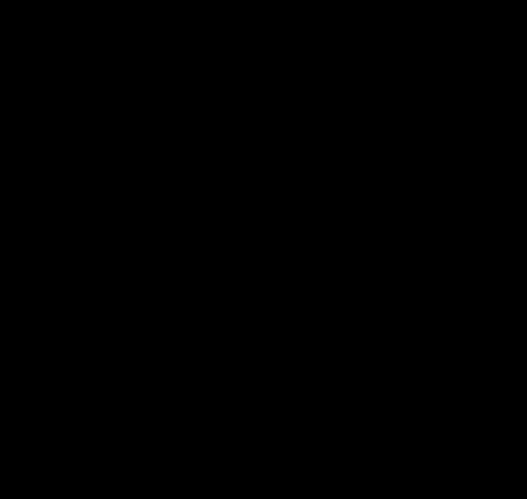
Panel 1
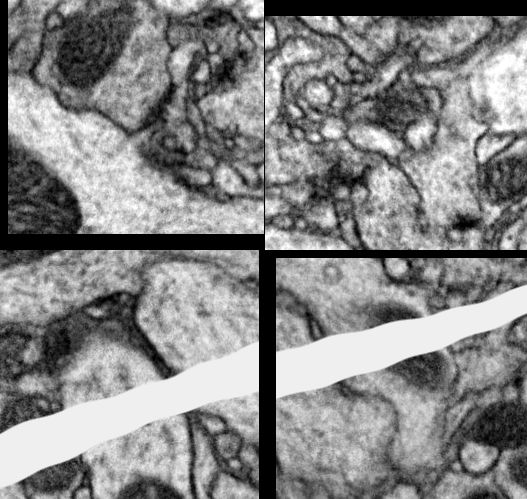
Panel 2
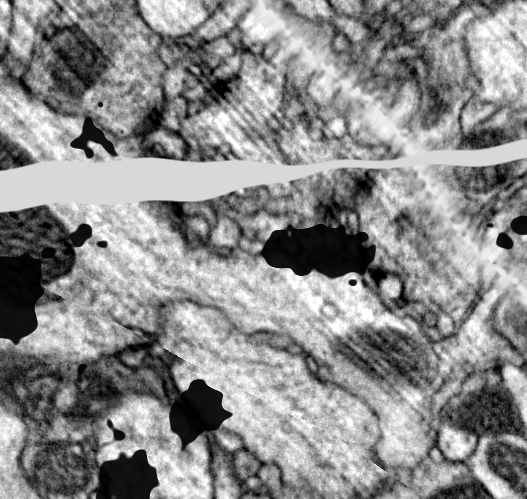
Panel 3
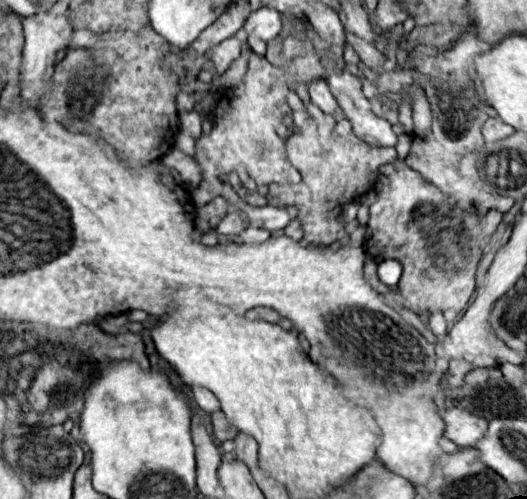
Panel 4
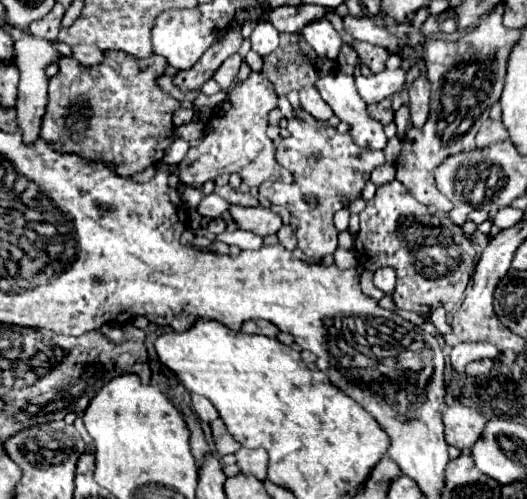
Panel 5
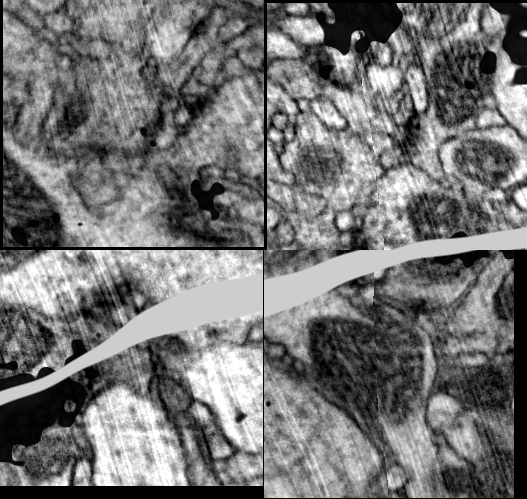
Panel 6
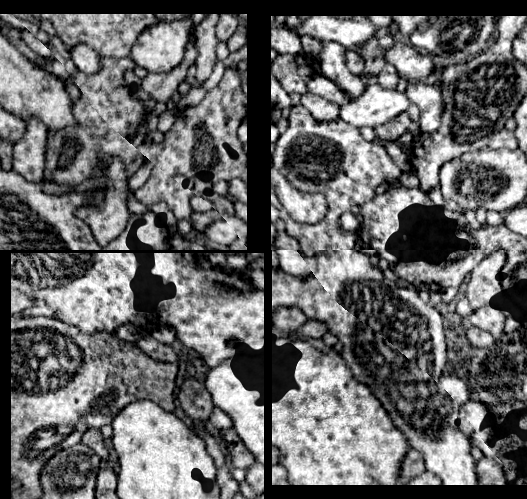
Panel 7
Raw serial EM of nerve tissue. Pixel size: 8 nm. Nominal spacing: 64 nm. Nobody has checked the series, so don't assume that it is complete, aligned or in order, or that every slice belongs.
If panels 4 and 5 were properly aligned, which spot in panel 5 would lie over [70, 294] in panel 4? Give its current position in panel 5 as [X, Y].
[79, 306]

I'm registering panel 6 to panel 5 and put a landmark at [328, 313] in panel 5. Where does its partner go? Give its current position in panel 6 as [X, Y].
[316, 319]

